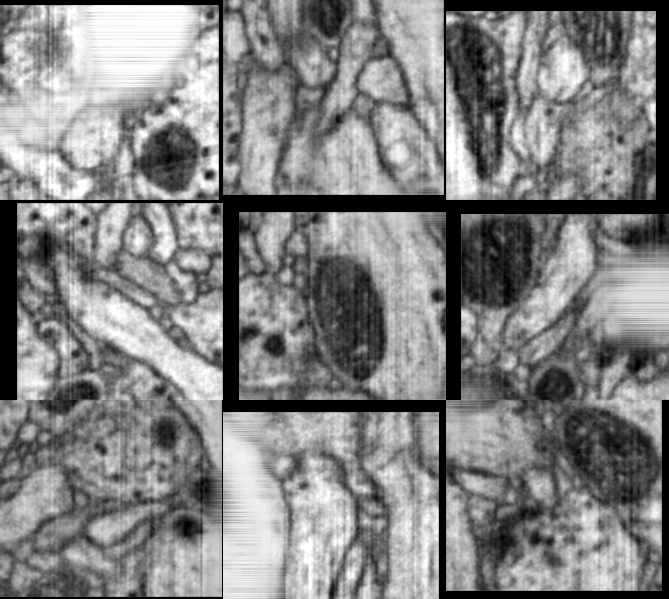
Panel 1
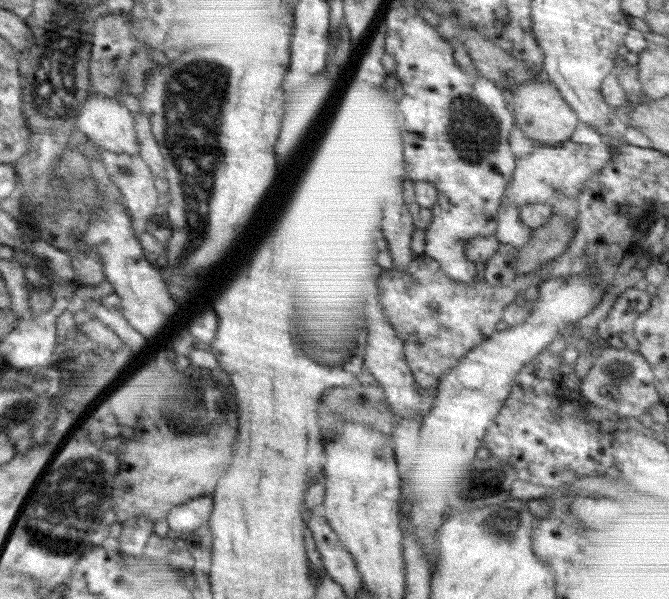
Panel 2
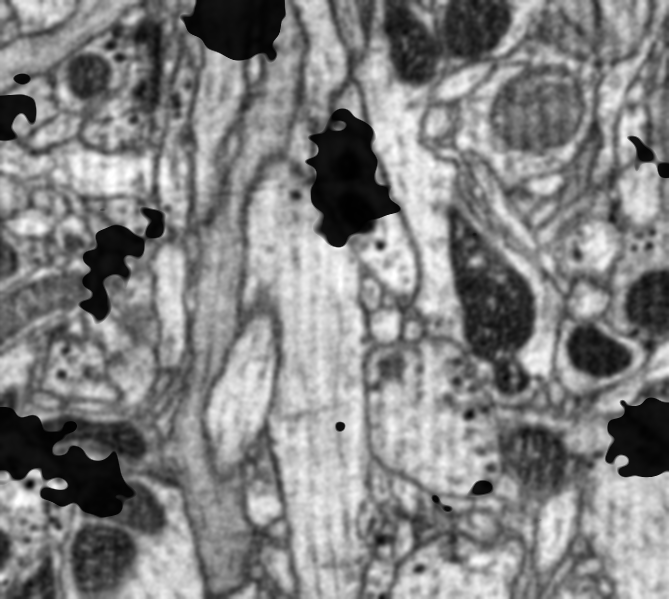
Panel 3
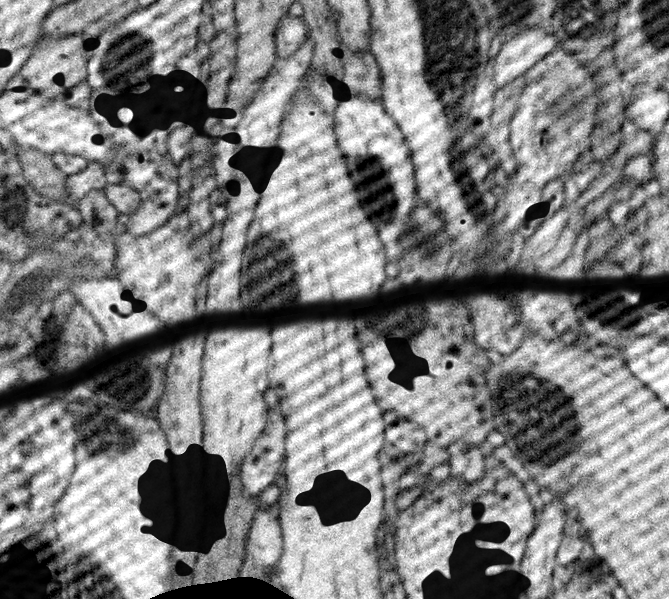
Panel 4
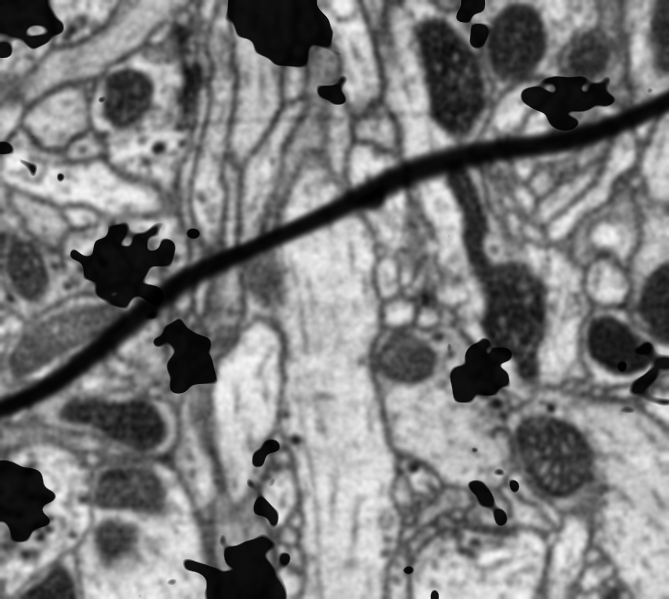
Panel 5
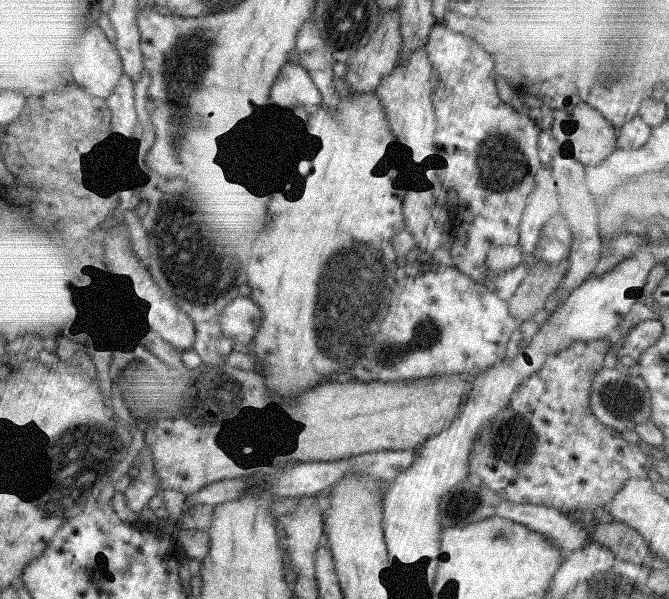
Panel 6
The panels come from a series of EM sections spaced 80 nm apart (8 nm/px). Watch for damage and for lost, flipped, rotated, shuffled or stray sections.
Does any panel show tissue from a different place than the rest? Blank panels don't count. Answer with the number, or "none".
none

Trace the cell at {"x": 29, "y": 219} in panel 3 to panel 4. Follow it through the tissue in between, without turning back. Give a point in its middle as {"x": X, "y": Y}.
{"x": 95, "y": 178}

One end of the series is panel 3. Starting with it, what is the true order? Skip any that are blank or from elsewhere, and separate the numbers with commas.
3, 5, 4, 2, 1, 6

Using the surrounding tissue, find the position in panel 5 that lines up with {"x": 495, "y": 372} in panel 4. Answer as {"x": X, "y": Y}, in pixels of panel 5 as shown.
{"x": 507, "y": 411}

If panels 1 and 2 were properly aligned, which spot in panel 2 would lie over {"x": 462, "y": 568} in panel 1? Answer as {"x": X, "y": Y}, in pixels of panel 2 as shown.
{"x": 229, "y": 593}

